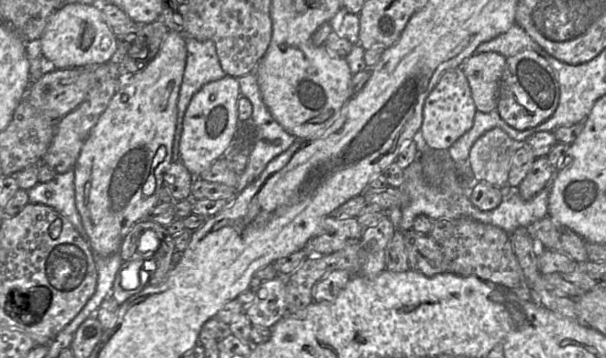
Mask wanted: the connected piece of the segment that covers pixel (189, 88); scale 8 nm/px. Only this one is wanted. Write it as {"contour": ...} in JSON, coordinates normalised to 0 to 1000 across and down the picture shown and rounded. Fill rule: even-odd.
{"contour":[[[305,103],[309,162],[292,285],[292,344],[287,374],[284,441],[295,450],[295,397],[302,363],[302,330],[317,271],[342,232],[373,212],[348,112],[327,115]]]}

